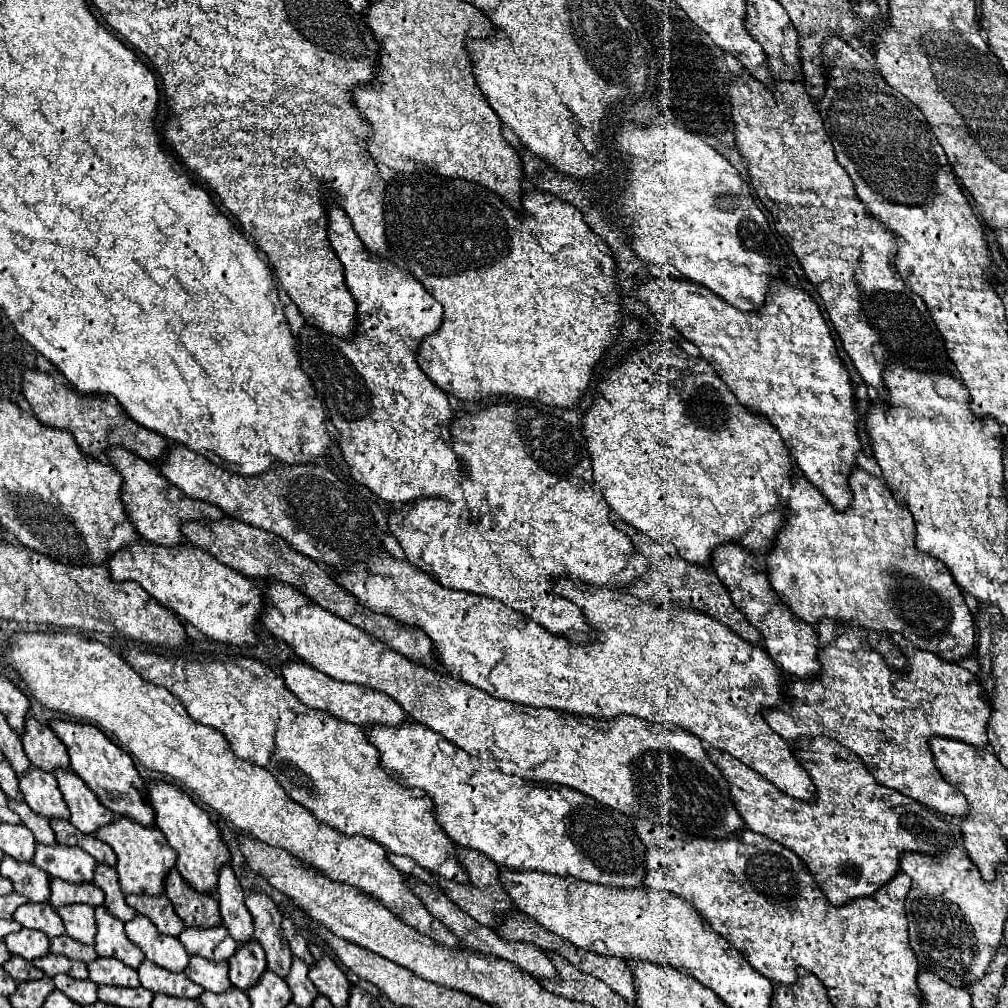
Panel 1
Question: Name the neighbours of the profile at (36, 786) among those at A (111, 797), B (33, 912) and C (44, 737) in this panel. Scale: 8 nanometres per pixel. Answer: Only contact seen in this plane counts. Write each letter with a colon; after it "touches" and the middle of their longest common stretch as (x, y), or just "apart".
A: apart
B: apart
C: touches (42, 768)

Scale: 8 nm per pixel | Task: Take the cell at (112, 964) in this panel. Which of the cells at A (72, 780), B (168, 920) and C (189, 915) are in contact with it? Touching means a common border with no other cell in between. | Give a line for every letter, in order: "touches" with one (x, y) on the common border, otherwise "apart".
A: apart
B: apart
C: apart

